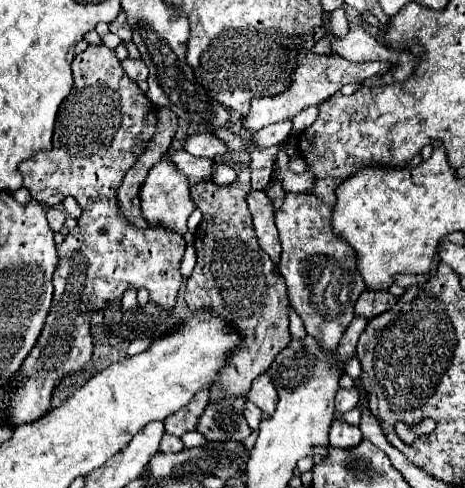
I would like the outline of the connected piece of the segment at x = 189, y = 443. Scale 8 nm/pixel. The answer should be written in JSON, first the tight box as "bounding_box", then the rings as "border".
{"bounding_box":[181,431,207,447],"border":[[[191,431],[191,433],[185,433],[185,437],[181,439],[185,443],[185,447],[201,447],[207,443],[207,439],[199,433],[199,431]]]}

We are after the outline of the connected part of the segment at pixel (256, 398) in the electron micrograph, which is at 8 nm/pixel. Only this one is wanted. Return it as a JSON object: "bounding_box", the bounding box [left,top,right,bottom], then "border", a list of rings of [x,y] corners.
{"bounding_box":[249,373,277,415],"border":[[[267,373],[259,375],[255,381],[253,381],[253,387],[249,391],[249,401],[255,403],[263,413],[271,415],[275,411],[275,405],[277,405],[277,391],[269,379]]]}

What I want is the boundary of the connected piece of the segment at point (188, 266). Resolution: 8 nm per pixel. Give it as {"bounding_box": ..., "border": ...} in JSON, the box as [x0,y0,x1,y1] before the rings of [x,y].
{"bounding_box":[181,245,195,277],"border":[[[187,245],[187,249],[185,249],[185,257],[183,257],[183,261],[181,261],[181,275],[183,277],[191,277],[191,269],[195,267],[195,247],[193,245]]]}

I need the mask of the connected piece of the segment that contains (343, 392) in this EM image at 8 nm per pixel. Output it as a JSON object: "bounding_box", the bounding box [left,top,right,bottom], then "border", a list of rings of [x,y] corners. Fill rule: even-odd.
{"bounding_box":[335,389,359,413],"border":[[[339,389],[337,395],[335,395],[335,407],[337,407],[337,413],[347,413],[351,411],[353,407],[357,407],[359,403],[359,391],[357,389]]]}

